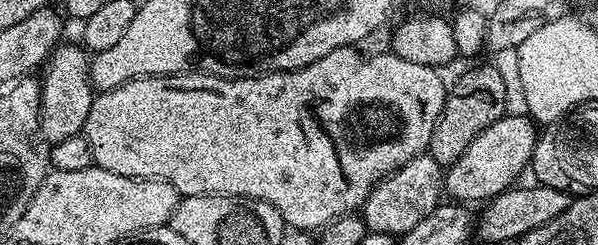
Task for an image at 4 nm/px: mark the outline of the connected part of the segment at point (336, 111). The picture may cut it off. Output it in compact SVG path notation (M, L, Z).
M342 47L333 49L333 53L325 53L313 65L305 65L296 71L271 71L267 75L254 75L244 79L226 79L216 75L206 75L203 71L182 71L179 75L146 75L140 79L131 79L123 83L117 89L100 91L91 100L89 117L85 117L85 125L81 132L87 140L91 150L92 164L101 169L109 169L109 173L121 173L125 177L137 177L138 179L164 179L173 189L179 191L180 196L184 195L236 195L237 197L249 197L257 201L265 201L272 205L281 213L284 224L288 228L299 223L295 215L299 215L299 203L287 203L287 139L299 139L299 131L291 131L291 123L299 123L299 107L311 107L311 111L319 111L323 115L323 123L327 123L327 131L335 135L335 143L343 147L343 139L339 135L347 135L347 131L339 131L339 115L355 103L359 111L363 111L363 171L379 171L379 167L391 167L391 163L397 163L403 167L405 163L413 157L424 154L431 146L433 129L443 112L443 106L447 100L449 90L448 84L443 84L443 79L438 70L425 65L413 65L413 61L405 61L401 57L384 53L384 55L371 55L366 59L363 55L358 55L355 47Z

